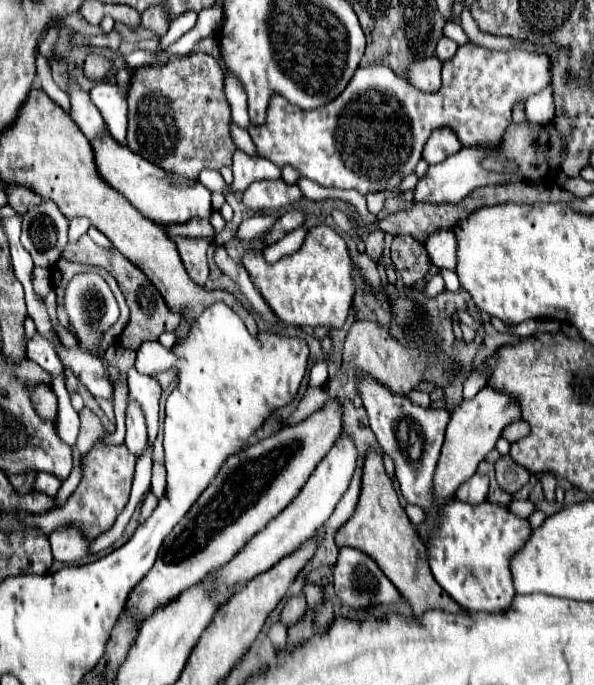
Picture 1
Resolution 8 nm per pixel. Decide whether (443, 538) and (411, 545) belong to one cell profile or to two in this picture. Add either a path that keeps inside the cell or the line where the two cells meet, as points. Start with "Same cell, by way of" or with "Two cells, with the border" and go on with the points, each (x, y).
Two cells, with the border (427, 545), (429, 565), (431, 568), (431, 573), (434, 575), (435, 581), (438, 582), (438, 584), (463, 608), (463, 611)

